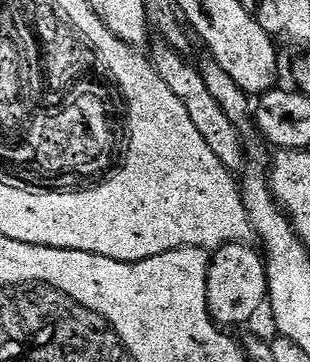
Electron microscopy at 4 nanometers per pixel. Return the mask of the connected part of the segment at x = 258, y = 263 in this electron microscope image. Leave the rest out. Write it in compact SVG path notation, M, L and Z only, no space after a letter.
M242 244L223 245L214 250L207 267L207 306L211 312L211 318L220 327L231 327L227 325L243 325L251 321L259 313L259 308L264 308L267 301L267 266L264 258L258 252L255 253L251 247Z

